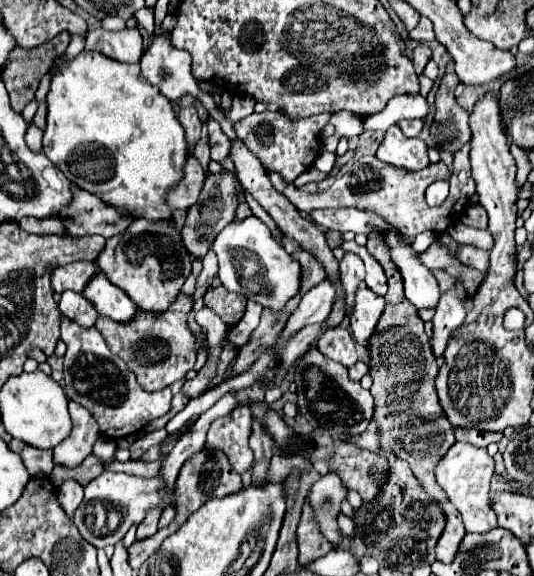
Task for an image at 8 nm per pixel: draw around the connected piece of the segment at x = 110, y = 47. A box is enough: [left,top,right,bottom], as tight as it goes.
[84,27,144,63]

